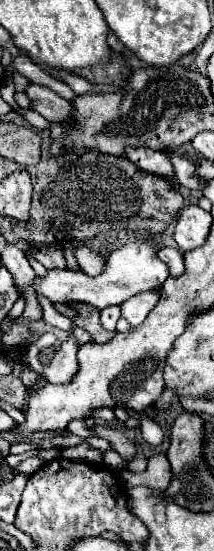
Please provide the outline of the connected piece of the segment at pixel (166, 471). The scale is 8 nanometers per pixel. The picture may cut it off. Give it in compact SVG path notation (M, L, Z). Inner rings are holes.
M157 453L153 457L149 457L149 465L143 473L129 473L123 471L123 483L127 487L135 487L135 485L149 485L149 487L157 487L157 489L165 489L167 483L171 481L173 471L171 465L165 457L165 453Z

